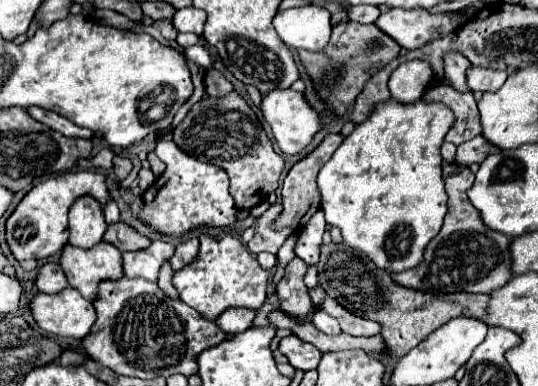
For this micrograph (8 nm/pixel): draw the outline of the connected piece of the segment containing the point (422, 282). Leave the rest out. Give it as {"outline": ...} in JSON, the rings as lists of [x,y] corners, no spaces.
{"outline":[[[444,165],[444,181],[448,193],[448,213],[444,219],[442,231],[428,243],[424,259],[418,267],[402,273],[394,273],[392,279],[404,287],[420,289],[428,293],[488,293],[506,285],[512,277],[512,255],[508,235],[500,235],[494,229],[488,229],[478,211],[472,207],[466,191],[474,183],[474,173],[464,165]]]}

